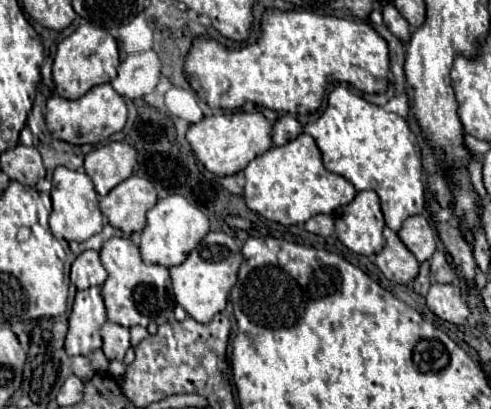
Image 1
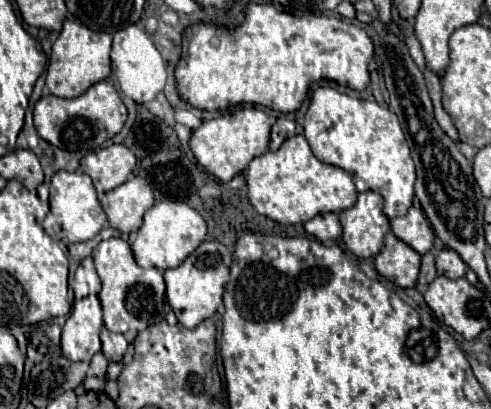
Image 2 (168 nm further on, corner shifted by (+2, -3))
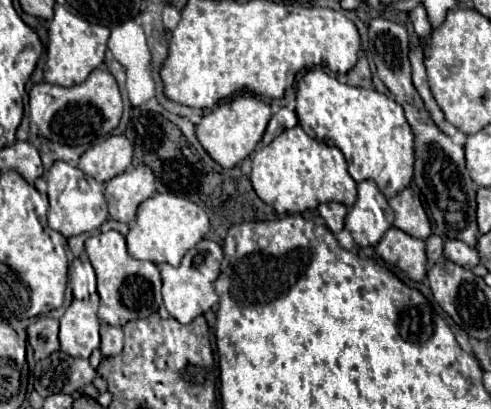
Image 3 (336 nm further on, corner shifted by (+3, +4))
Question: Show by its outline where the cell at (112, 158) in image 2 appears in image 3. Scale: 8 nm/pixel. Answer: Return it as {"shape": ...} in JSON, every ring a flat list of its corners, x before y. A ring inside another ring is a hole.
{"shape":[[112,135,102,143,82,153,78,169,94,177,98,183,106,183,112,177,124,173,132,161,132,145,124,135]]}

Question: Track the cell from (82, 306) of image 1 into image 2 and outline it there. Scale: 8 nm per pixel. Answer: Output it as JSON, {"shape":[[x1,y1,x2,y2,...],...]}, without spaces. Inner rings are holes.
{"shape":[[85,296,75,300,71,316,63,326,61,348,63,356,71,362,89,362,95,352,101,350,99,332,103,328,101,304,97,296]]}

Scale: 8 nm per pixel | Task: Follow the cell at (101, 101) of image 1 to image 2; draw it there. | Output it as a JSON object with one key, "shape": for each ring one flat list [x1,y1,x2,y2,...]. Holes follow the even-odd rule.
{"shape":[[103,80,103,82,93,84,85,94,71,100,57,98,53,94,41,98,35,104,33,118,35,118,37,134,49,144,61,150,69,150,69,152,97,150,123,128,127,120,127,108,123,100,119,98,115,86,109,80]]}

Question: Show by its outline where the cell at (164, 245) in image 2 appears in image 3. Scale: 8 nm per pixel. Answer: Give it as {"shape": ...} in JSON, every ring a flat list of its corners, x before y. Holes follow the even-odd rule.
{"shape":[[156,193,138,207,136,219,130,223,130,233,126,235,128,253,134,259,146,259,156,265,180,265,184,253,204,239,208,229,208,215,196,203,172,193]]}

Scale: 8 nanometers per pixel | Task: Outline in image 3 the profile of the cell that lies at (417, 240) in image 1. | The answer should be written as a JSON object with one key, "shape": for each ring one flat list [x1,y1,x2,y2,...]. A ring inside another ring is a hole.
{"shape":[[406,187,396,197,392,197,390,207,394,209,394,227,404,229,404,233,418,237,418,239,430,237,432,231,430,231,428,215,426,215,418,195,410,187]]}

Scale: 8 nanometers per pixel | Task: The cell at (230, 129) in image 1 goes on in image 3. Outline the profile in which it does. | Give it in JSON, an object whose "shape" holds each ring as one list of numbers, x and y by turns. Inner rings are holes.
{"shape":[[242,95,232,101,216,105,209,113,202,117,200,123,196,125,196,135,202,147,208,151,208,155,222,167,234,167,242,159,246,159,254,147,260,143,266,125,272,117,270,105,264,103,256,95]]}

